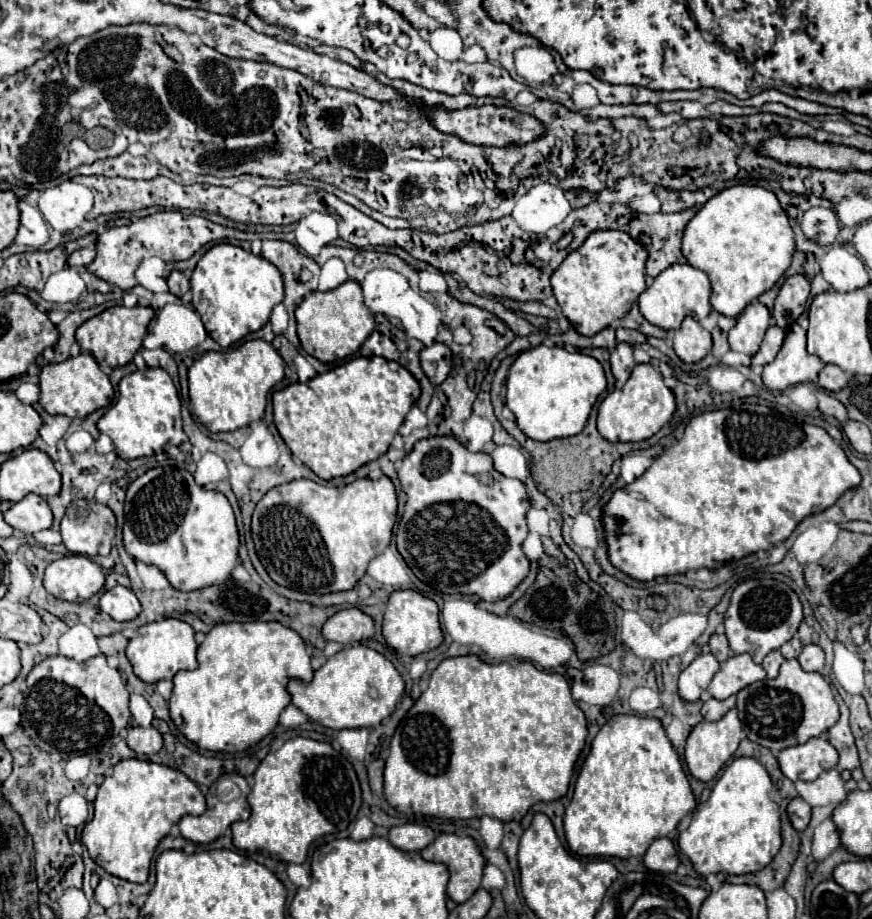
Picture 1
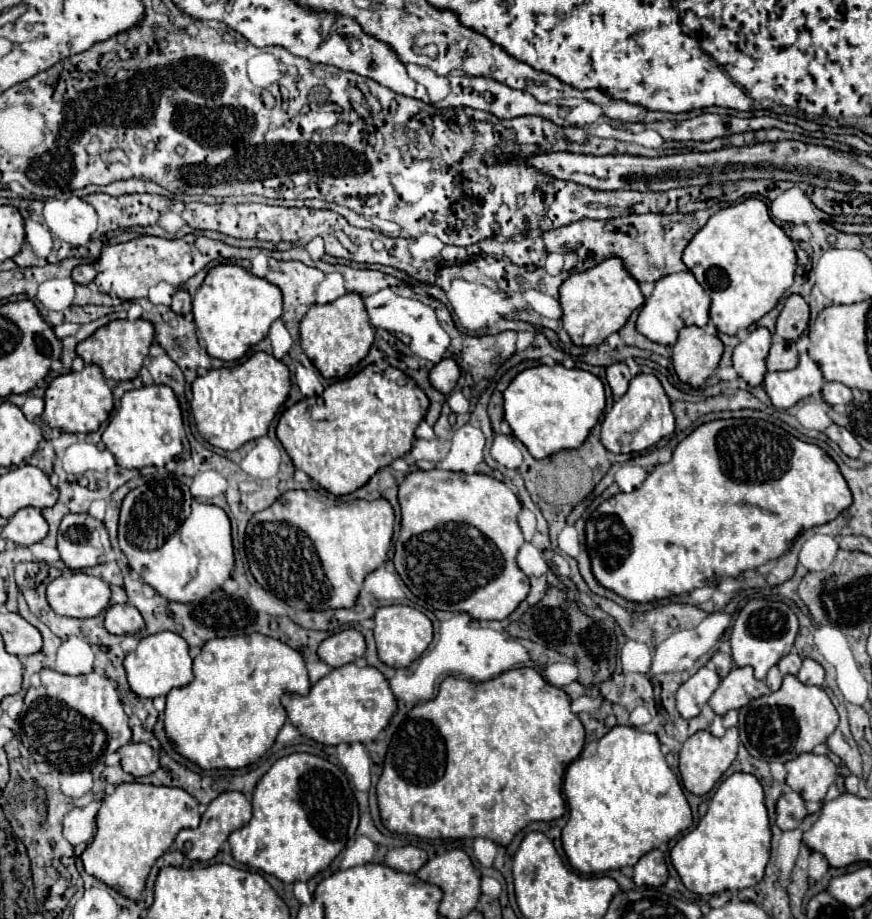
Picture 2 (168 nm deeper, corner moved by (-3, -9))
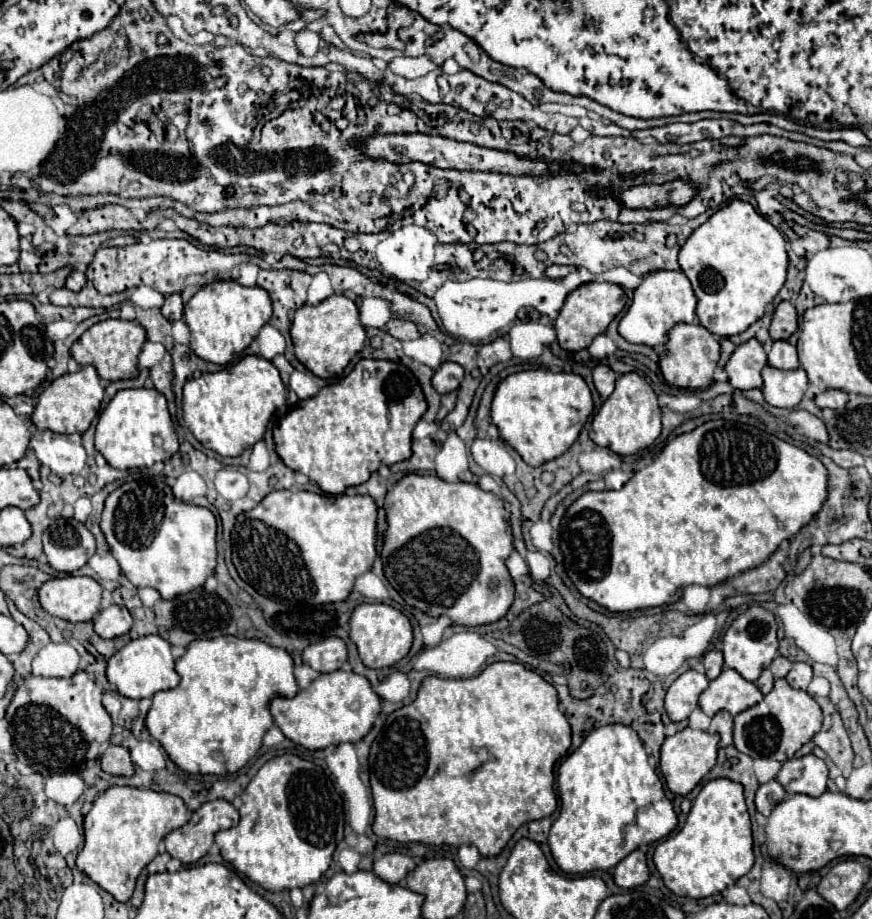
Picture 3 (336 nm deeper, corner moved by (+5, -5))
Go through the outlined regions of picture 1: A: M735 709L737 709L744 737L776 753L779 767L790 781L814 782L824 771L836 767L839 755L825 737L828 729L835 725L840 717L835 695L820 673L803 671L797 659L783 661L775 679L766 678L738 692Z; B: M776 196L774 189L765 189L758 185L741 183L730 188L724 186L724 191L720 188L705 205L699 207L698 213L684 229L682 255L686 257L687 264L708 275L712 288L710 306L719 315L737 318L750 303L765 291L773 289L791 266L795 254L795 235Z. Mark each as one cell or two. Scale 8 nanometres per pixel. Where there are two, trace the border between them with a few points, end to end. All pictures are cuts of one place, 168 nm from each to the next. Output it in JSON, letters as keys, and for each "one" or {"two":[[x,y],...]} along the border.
{"A":{"two":[[824,736],[814,736],[804,742],[787,746],[777,754]]},"B":"one"}

